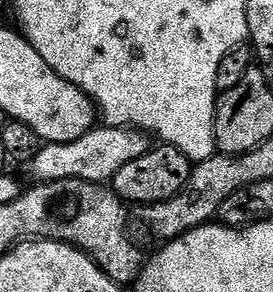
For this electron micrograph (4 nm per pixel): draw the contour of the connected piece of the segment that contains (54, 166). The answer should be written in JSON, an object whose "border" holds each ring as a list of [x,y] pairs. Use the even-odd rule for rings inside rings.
{"border":[[[95,126],[84,138],[76,138],[76,142],[63,144],[43,143],[38,149],[36,158],[30,161],[29,171],[34,171],[34,180],[87,180],[93,184],[113,181],[120,166],[128,166],[128,162],[136,162],[136,158],[144,158],[152,147],[152,140],[145,132],[136,128],[111,128]]]}

